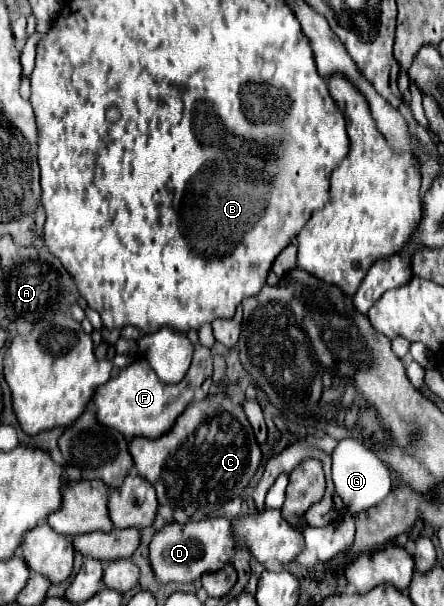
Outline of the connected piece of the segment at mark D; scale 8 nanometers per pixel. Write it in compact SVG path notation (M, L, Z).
M202 519L188 523L170 523L158 531L150 543L150 563L160 583L192 583L204 573L212 573L230 561L232 525L228 519Z

